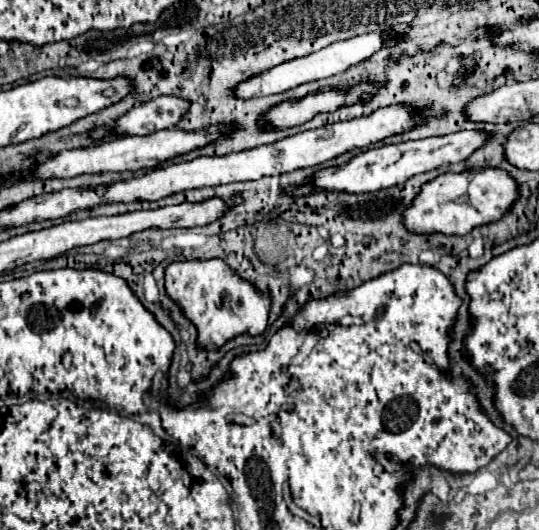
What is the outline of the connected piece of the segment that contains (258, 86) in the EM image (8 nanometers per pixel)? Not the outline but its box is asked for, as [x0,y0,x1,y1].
[236,32,392,98]

